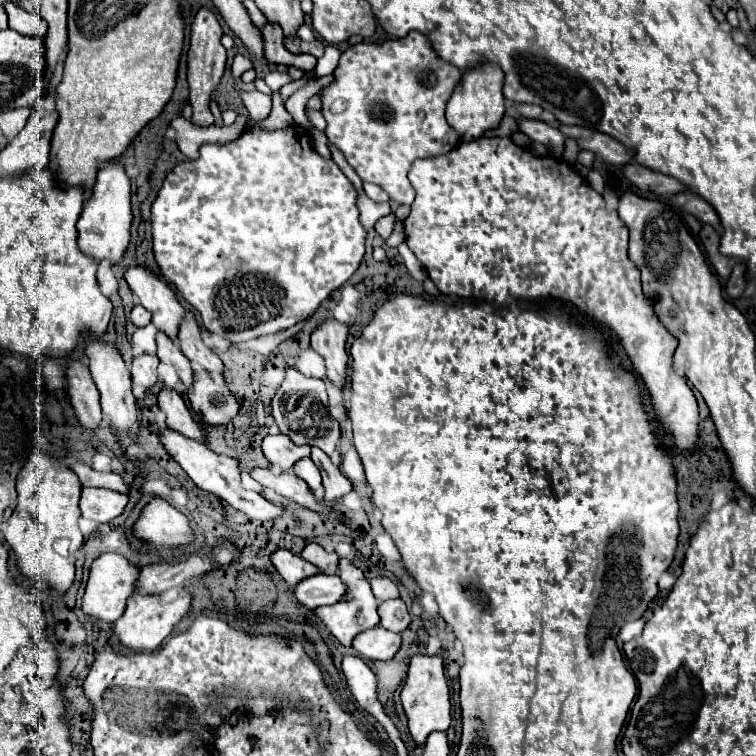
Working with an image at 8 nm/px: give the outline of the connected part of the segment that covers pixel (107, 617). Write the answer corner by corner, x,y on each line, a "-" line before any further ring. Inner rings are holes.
117,553
101,555
91,565
91,573
89,573
89,581
87,581
87,591
85,591
85,597
83,597
83,611
87,615
91,615
91,617
101,619
101,621
115,623
125,613
127,599
137,589
137,579
139,579
139,567
129,563
123,555
117,555

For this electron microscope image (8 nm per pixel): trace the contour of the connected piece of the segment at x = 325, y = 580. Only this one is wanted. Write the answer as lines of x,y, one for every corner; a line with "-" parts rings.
319,573
295,587
295,597
309,609
339,603
345,597
345,593
347,593
347,587
337,573
335,575

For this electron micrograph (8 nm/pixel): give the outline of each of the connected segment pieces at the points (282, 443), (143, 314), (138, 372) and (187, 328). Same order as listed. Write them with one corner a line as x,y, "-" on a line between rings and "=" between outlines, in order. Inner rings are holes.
267,435
263,439
263,453
269,463
277,463
283,471
291,469
299,459
311,455
311,447
295,447
287,435
=
135,305
133,311
131,311
131,321
137,325
137,327
145,327
151,323
151,313
143,307
143,305
=
139,355
133,359
133,369
131,369
131,379
135,385
143,387
153,387
157,381
157,365
159,359
157,355
=
183,317
181,325
179,325
179,347
183,351
183,355
191,361
197,363
199,367
203,367
205,371
211,371
211,375
215,375
215,379
223,379
223,363
221,359
203,343
201,339
201,327
195,321
195,317

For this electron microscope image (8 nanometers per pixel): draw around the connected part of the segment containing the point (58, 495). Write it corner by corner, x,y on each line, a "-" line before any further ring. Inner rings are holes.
35,451
17,475
19,513
13,513
5,539
17,555
20,575
24,580
49,581
57,591
67,591
75,579
75,553
83,545
83,533
79,531
79,477
61,461
45,451

